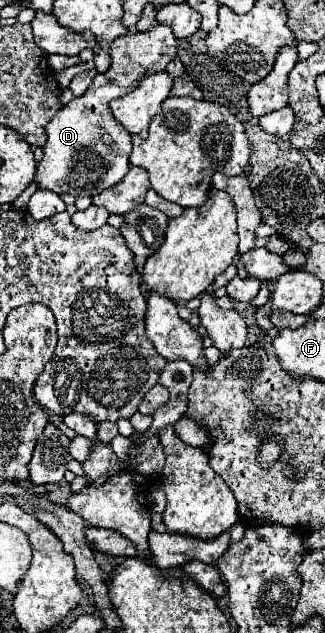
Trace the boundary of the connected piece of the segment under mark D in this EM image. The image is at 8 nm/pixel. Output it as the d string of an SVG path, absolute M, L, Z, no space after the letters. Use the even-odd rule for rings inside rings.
M158 21L148 31L128 31L110 43L112 65L106 73L98 73L80 97L64 105L46 125L44 157L36 167L34 183L38 189L54 191L56 195L70 193L74 197L94 197L104 189L114 187L128 173L128 153L132 151L130 135L110 113L108 103L134 91L142 77L162 71L176 57L176 37L170 27Z

